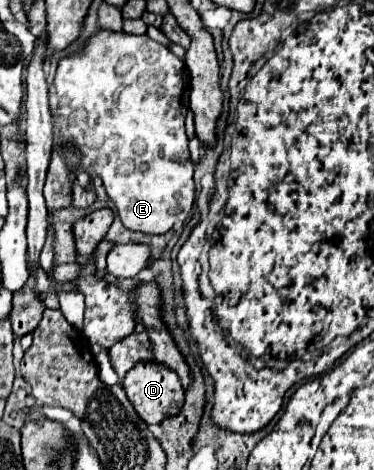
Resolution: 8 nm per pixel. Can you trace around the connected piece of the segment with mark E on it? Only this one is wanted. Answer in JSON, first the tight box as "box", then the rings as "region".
{"box":[54,27,194,235],"region":[[[100,27],[94,35],[90,35],[86,39],[84,47],[80,47],[76,53],[60,59],[56,75],[54,75],[54,89],[58,95],[58,111],[66,123],[66,129],[68,129],[68,135],[70,135],[70,141],[74,145],[76,155],[80,157],[82,165],[88,171],[90,169],[100,171],[106,193],[112,199],[112,203],[116,205],[124,227],[128,227],[132,231],[160,235],[160,233],[170,231],[178,221],[184,221],[188,217],[192,203],[194,203],[194,179],[192,179],[194,165],[192,165],[192,159],[188,153],[188,137],[186,137],[186,129],[184,129],[184,119],[186,119],[186,113],[190,107],[190,77],[186,73],[186,67],[182,67],[182,59],[178,59],[166,45],[150,39],[148,35],[130,35],[124,31],[112,31],[112,29]]]}

